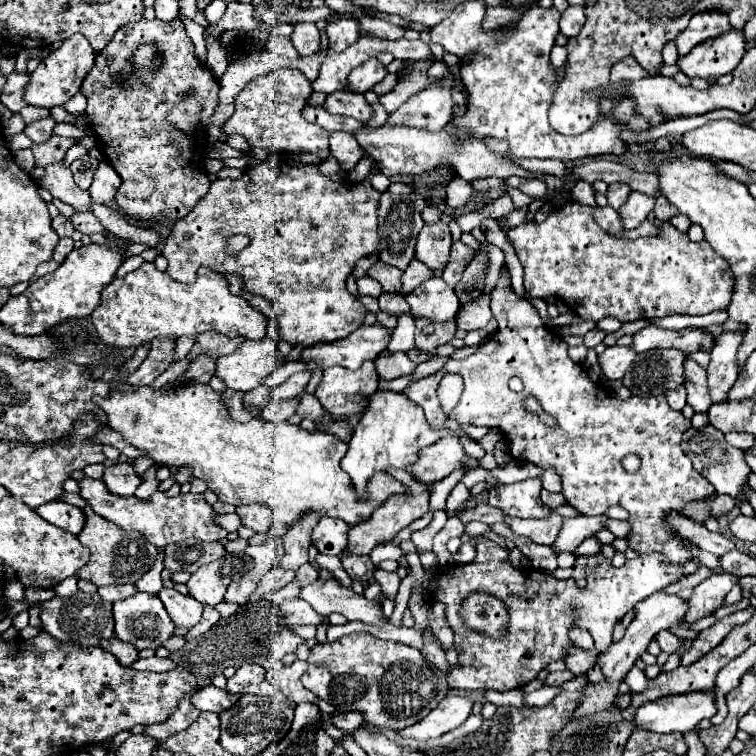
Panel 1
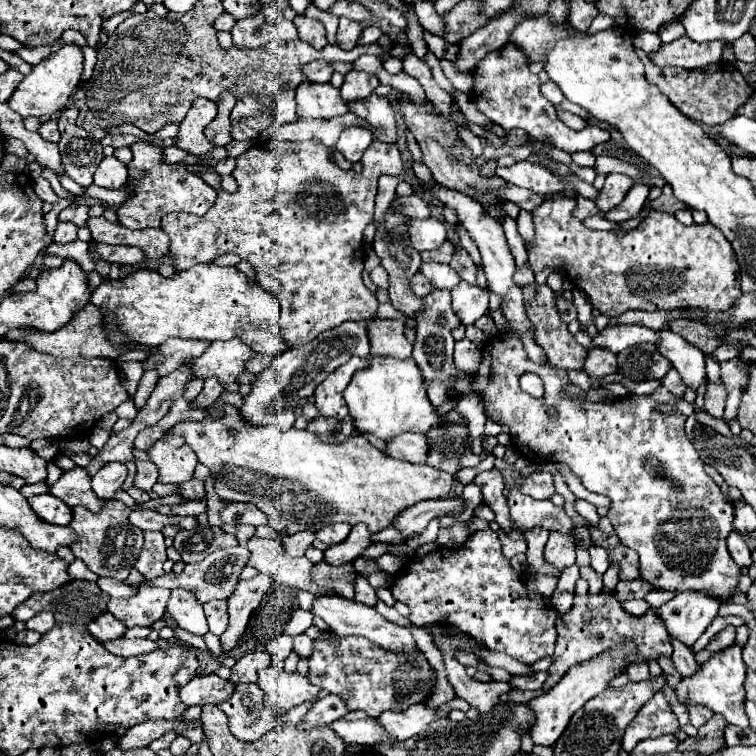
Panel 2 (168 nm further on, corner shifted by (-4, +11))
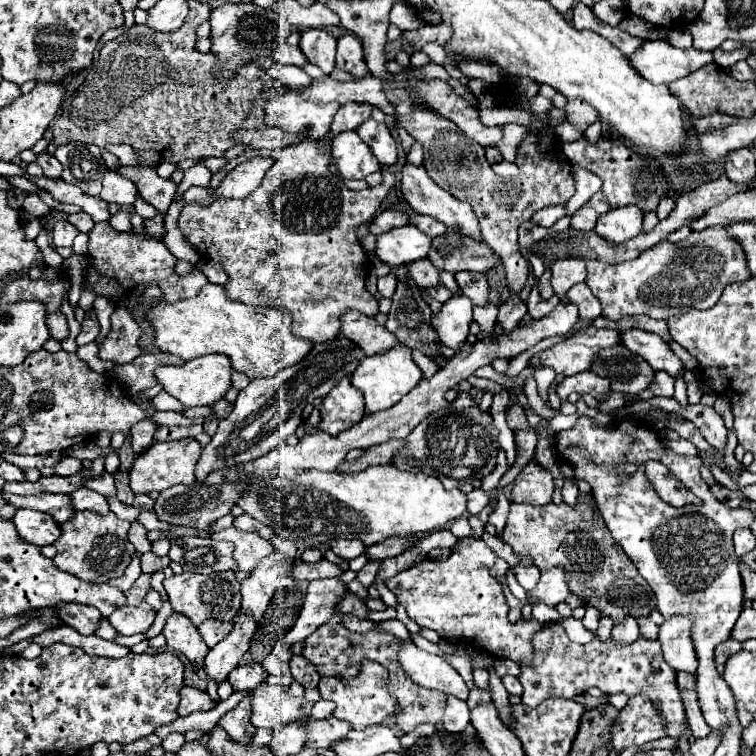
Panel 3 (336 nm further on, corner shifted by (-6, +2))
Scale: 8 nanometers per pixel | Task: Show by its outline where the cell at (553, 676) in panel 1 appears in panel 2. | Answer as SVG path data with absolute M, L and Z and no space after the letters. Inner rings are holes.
M540 671L540 673L530 673L530 675L514 675L510 679L512 685L520 687L520 689L540 689L548 679L548 671Z

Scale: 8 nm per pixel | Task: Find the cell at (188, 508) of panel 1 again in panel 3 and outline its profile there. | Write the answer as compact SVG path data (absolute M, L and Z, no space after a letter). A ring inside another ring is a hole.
M2 492L2 498L6 498L6 504L12 504L16 508L30 508L38 512L50 514L56 522L66 522L74 516L72 502L68 494L36 494L36 496L16 496Z

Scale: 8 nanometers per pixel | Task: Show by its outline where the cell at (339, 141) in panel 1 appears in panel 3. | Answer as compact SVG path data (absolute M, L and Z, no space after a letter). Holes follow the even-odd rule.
M342 132L332 140L332 158L340 176L346 180L366 178L368 174L380 170L378 158L372 150L358 138L356 132Z

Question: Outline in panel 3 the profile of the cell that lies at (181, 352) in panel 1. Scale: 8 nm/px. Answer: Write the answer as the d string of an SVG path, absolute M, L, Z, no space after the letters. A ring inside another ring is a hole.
M118 306L112 314L112 330L104 344L100 344L100 358L114 364L128 364L140 354L138 340L140 326L124 306Z

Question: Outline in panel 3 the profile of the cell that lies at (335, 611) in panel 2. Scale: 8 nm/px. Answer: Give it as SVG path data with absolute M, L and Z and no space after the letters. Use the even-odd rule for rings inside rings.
M402 640L398 662L416 684L456 696L460 700L468 700L470 690L466 688L462 676L444 658L422 652L414 642Z

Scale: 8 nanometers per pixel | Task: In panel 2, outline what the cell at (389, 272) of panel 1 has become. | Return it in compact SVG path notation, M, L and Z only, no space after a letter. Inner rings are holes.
M420 271L408 279L408 287L410 287L412 293L416 293L418 297L424 297L424 295L432 293L432 285L424 279L424 275L422 275Z

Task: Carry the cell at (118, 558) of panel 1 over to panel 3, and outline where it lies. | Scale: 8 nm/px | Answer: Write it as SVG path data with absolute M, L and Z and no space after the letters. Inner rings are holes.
M76 512L70 522L62 522L62 534L54 542L56 556L52 560L60 570L66 570L88 582L110 582L112 578L124 574L126 566L130 564L130 556L134 554L134 546L126 538L128 530L130 522L116 518L114 512L106 516Z

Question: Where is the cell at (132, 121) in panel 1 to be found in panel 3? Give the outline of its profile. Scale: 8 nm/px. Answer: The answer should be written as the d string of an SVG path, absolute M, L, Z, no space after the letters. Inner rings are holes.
M162 214L154 216L152 220L144 220L144 226L146 226L146 230L148 230L150 236L154 236L154 238L162 238L164 236L164 220L162 220Z

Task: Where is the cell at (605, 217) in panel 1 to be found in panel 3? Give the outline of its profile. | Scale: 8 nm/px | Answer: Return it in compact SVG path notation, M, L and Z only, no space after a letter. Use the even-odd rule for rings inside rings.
M502 160L498 164L492 164L492 170L502 178L514 178L518 174L518 166L512 164L512 162L506 162L506 160Z

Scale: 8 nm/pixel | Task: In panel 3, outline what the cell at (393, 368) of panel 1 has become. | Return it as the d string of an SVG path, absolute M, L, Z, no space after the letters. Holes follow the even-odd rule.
M348 310L342 314L342 330L338 338L350 338L356 346L362 348L366 356L374 356L390 350L396 344L396 336L380 326L374 318L358 314L358 310Z

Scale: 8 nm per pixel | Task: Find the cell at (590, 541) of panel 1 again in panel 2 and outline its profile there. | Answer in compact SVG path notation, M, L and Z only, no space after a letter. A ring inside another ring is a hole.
M578 499L578 501L576 501L576 511L578 511L590 525L596 525L596 523L600 521L600 515L596 513L596 507L594 507L592 503L588 503L588 501Z

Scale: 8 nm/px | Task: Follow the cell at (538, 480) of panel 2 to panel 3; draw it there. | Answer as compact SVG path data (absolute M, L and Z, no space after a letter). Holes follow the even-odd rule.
M532 458L514 480L508 498L510 502L542 506L552 502L552 492L554 492L554 476L548 470L544 470L536 462L536 458Z

